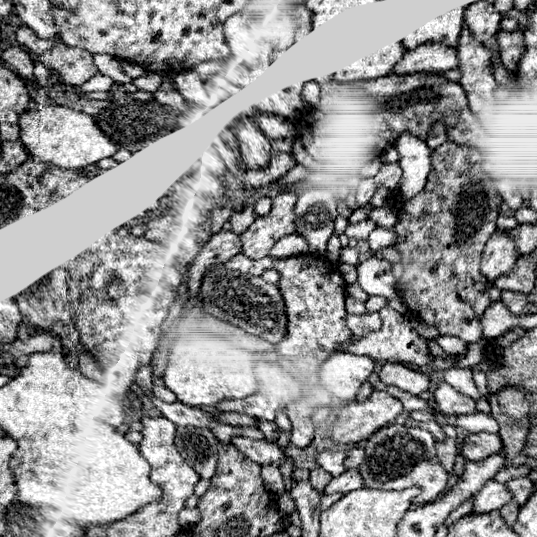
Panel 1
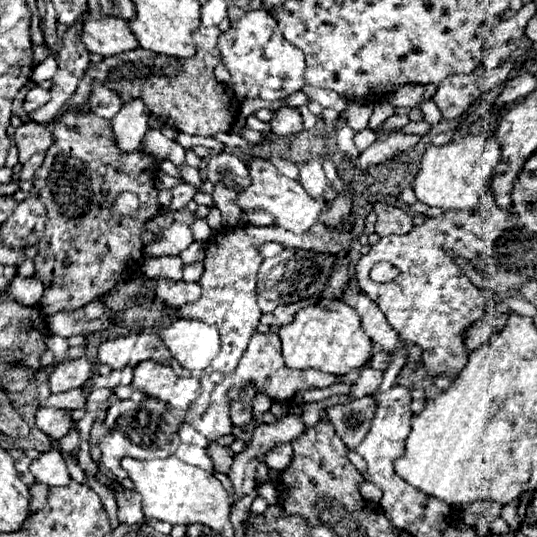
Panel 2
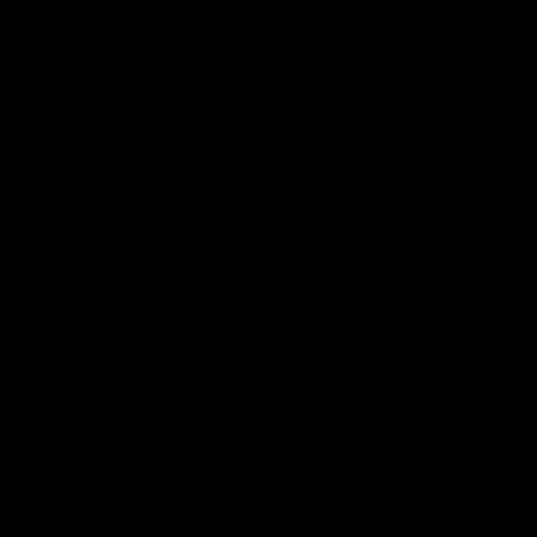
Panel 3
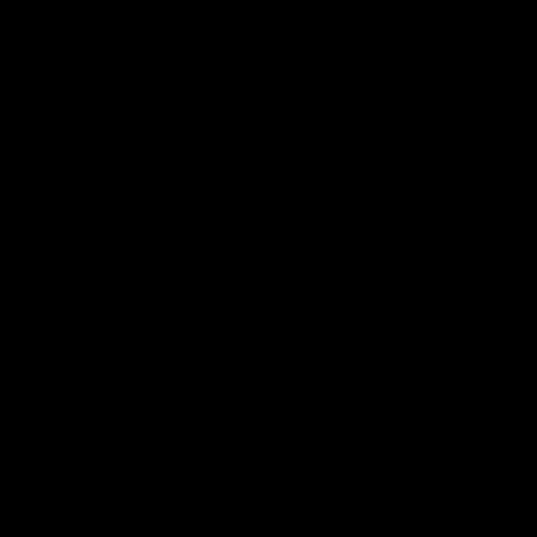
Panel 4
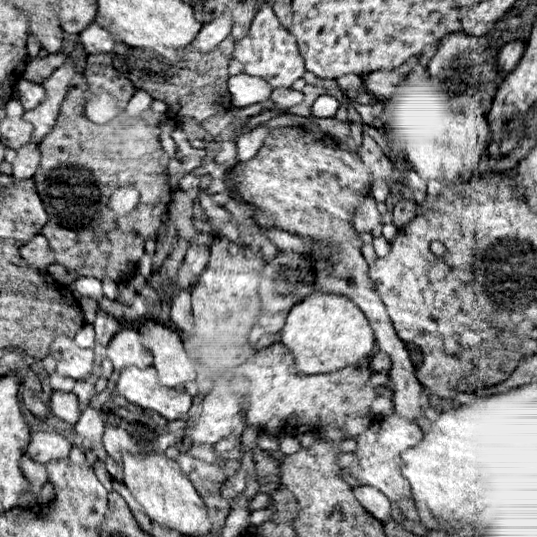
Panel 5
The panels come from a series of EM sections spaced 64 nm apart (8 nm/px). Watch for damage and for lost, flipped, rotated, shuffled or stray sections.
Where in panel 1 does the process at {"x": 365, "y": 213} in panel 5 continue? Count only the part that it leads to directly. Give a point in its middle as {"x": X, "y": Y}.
{"x": 315, "y": 290}

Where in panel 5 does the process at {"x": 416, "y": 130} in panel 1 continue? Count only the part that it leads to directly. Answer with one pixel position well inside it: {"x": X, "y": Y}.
{"x": 194, "y": 85}

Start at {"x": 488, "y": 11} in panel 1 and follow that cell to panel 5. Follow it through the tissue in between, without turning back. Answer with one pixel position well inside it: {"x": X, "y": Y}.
{"x": 79, "y": 3}

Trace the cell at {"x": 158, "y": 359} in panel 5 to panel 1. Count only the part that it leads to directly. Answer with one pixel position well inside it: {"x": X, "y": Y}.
{"x": 342, "y": 375}

